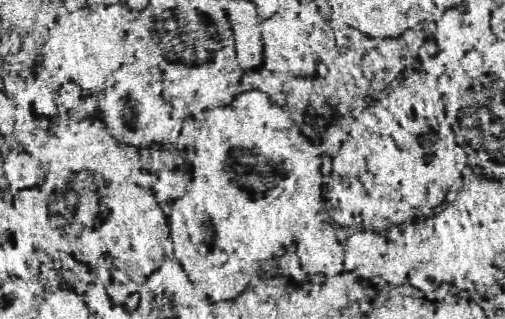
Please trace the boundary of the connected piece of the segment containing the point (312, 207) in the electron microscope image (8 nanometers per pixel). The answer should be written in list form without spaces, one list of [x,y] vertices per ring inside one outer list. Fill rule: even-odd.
[[[256,88],[242,90],[236,96],[232,106],[210,108],[204,114],[202,128],[198,130],[198,136],[196,136],[194,174],[188,182],[186,194],[168,210],[168,238],[172,242],[176,260],[182,264],[182,268],[186,268],[186,272],[190,272],[190,280],[194,280],[194,284],[198,284],[198,290],[210,302],[224,302],[224,300],[238,298],[250,286],[250,282],[254,278],[258,278],[276,258],[280,258],[294,244],[296,232],[308,222],[308,218],[322,212],[322,190],[324,190],[324,184],[326,184],[326,174],[322,172],[322,160],[324,160],[322,158],[322,142],[316,140],[316,138],[308,138],[304,132],[300,132],[300,128],[294,122],[294,116],[290,114],[290,110],[272,104],[262,90],[256,90]]]

